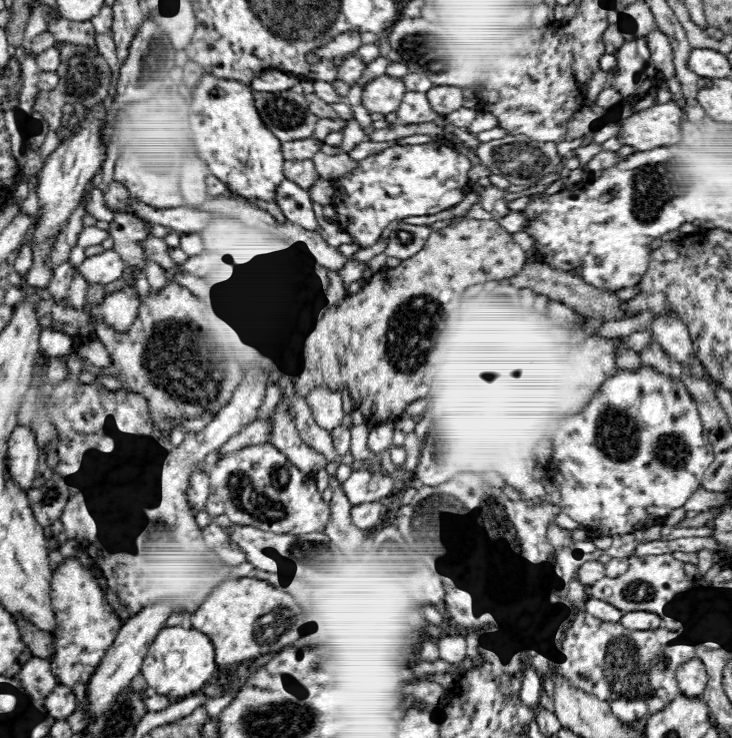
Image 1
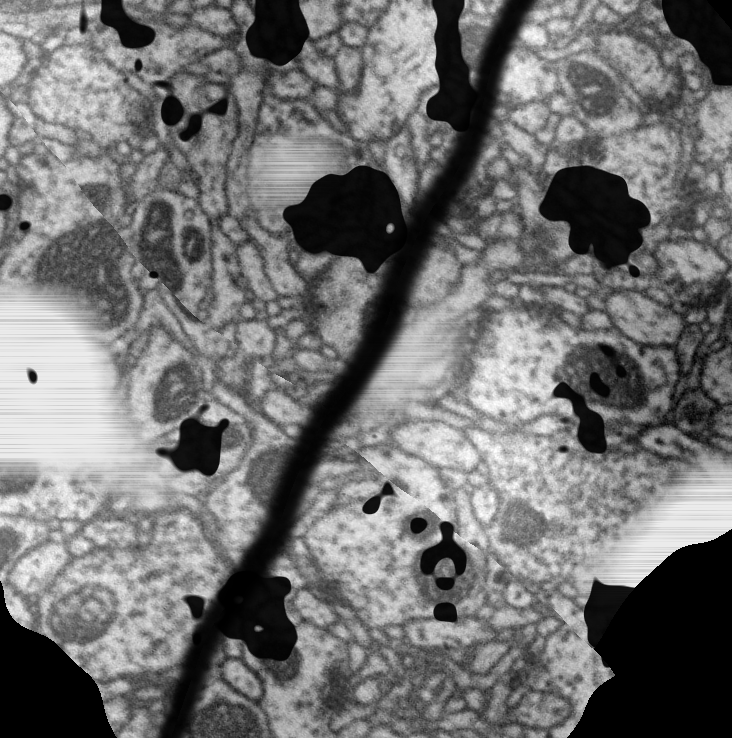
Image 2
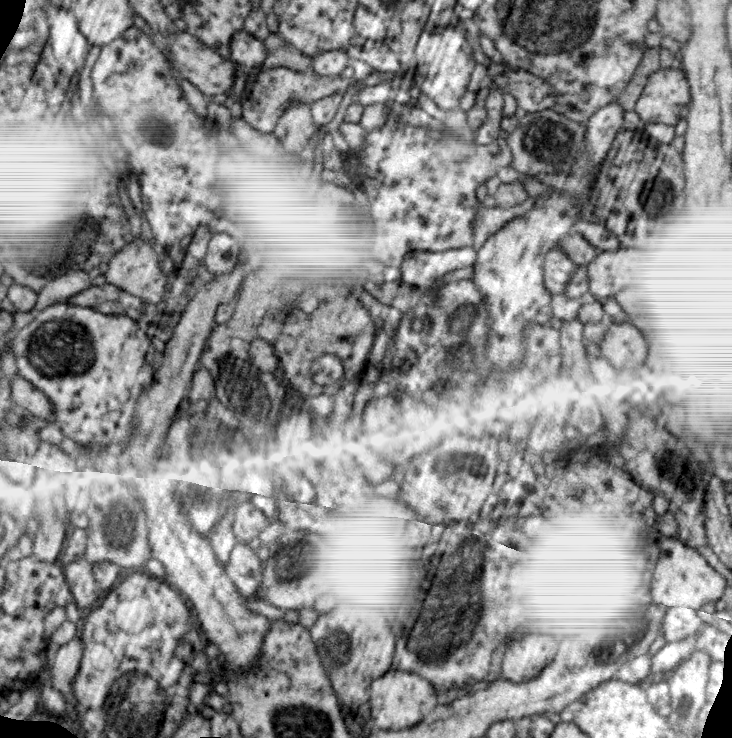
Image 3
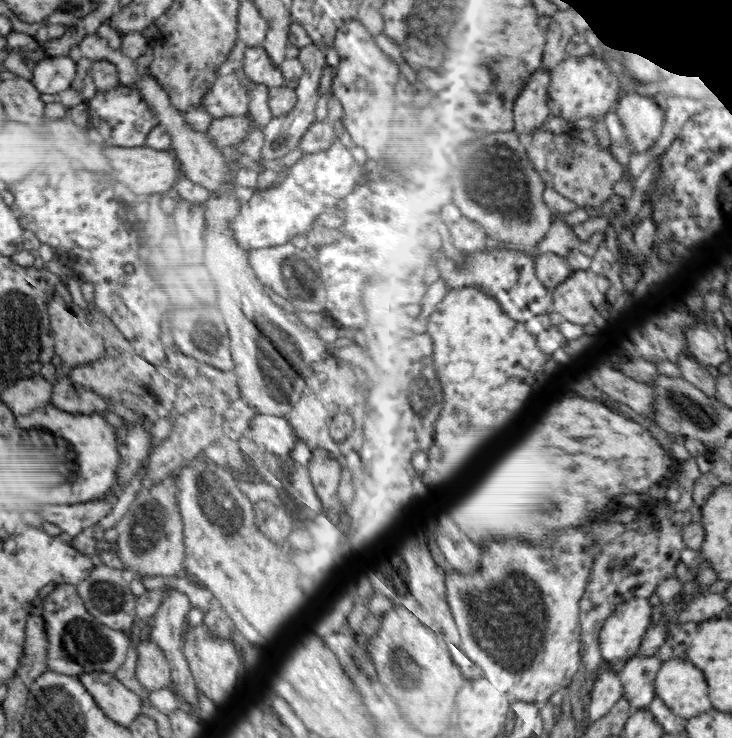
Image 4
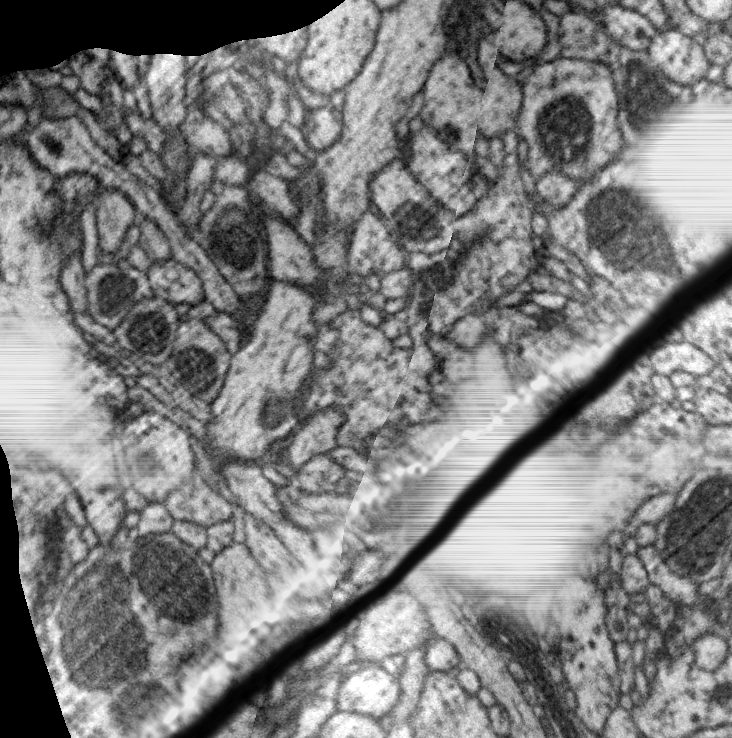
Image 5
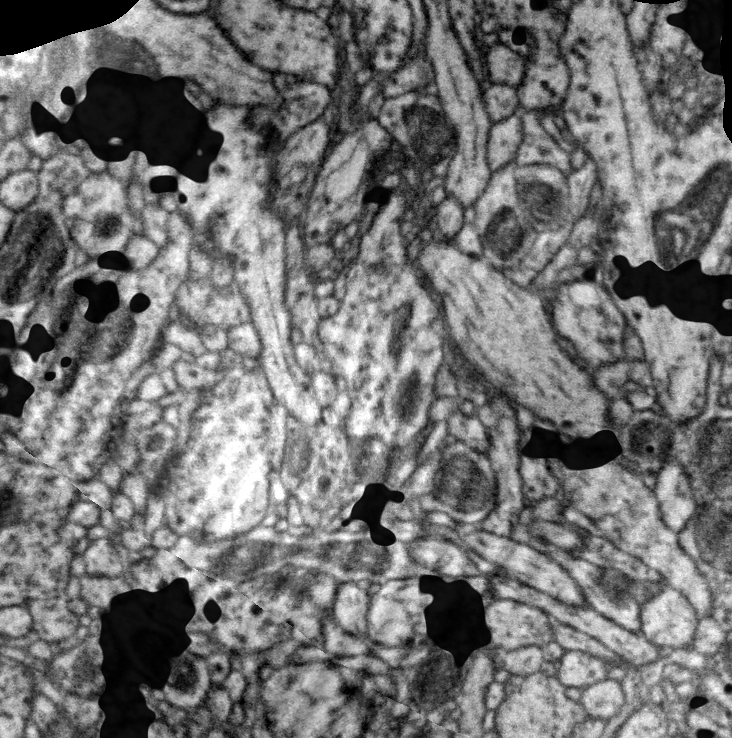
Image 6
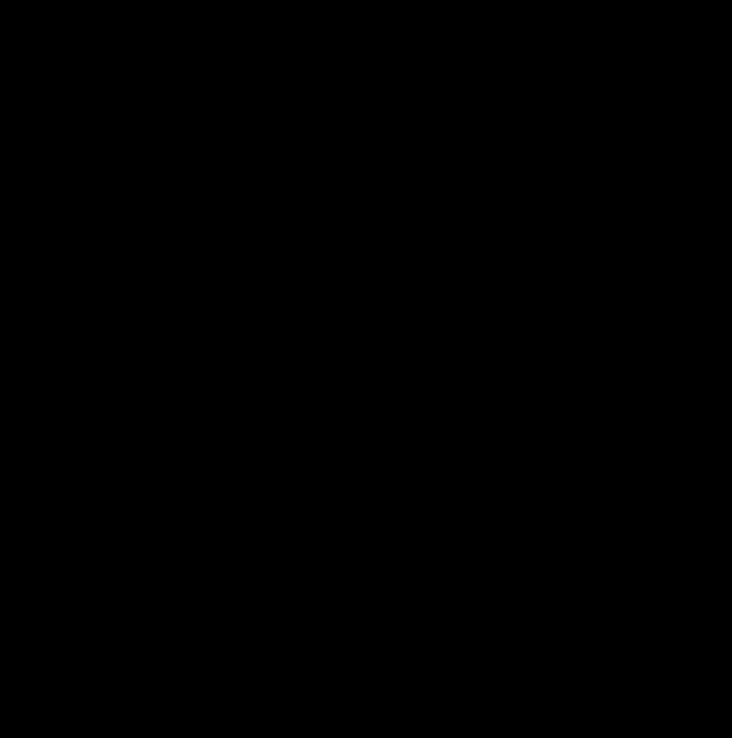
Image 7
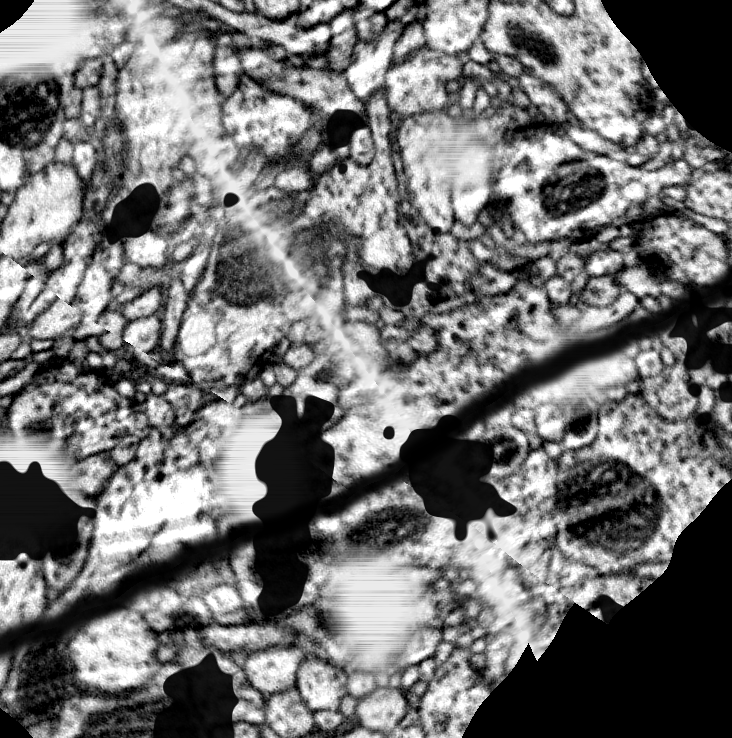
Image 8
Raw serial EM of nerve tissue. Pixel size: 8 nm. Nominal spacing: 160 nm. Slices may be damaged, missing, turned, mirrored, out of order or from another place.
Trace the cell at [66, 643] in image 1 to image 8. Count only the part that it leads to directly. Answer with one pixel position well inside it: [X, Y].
[322, 686]

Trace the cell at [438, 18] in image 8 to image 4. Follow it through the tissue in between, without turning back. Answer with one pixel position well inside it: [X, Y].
[197, 31]

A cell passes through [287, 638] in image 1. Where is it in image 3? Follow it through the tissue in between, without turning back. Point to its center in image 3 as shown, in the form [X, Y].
[355, 646]

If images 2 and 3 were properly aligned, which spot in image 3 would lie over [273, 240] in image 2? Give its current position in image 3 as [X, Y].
[433, 395]

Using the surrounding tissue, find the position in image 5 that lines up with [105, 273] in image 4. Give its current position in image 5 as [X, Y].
[299, 623]

